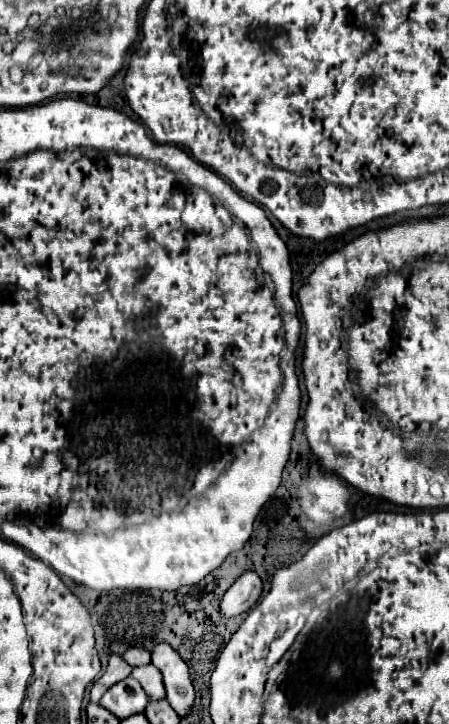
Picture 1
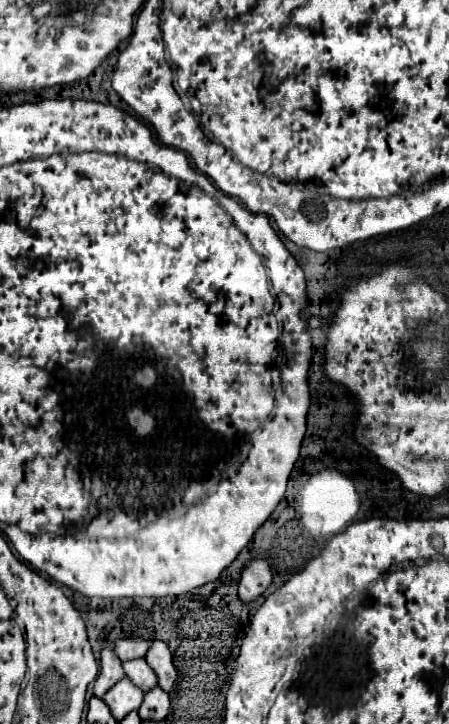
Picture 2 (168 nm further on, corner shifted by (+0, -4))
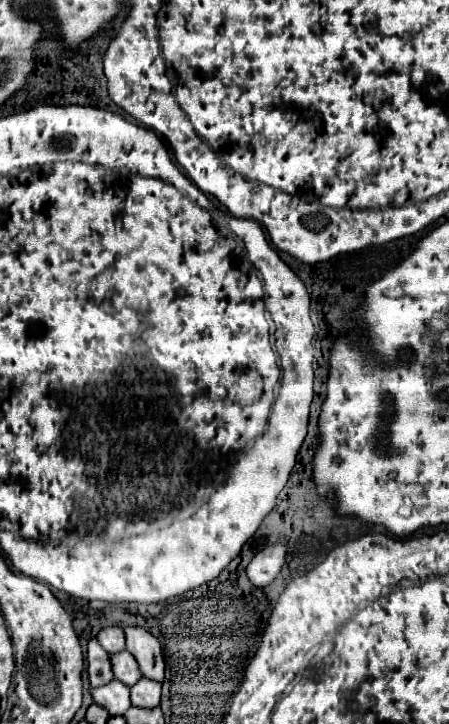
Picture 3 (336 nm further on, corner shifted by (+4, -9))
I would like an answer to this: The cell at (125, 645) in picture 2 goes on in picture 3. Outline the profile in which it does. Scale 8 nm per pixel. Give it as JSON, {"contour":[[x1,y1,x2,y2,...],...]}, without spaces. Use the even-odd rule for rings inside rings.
{"contour":[[106,627,98,633,98,641,100,645,110,653,120,653,126,649,126,635,124,635,124,629,120,627]]}

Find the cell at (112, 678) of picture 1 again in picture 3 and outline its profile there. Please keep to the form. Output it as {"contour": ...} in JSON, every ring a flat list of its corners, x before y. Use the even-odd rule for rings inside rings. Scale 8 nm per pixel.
{"contour":[[94,639,88,643,88,677,90,677,90,687,102,687,114,679,112,673,112,663,110,655,100,647,100,643]]}

